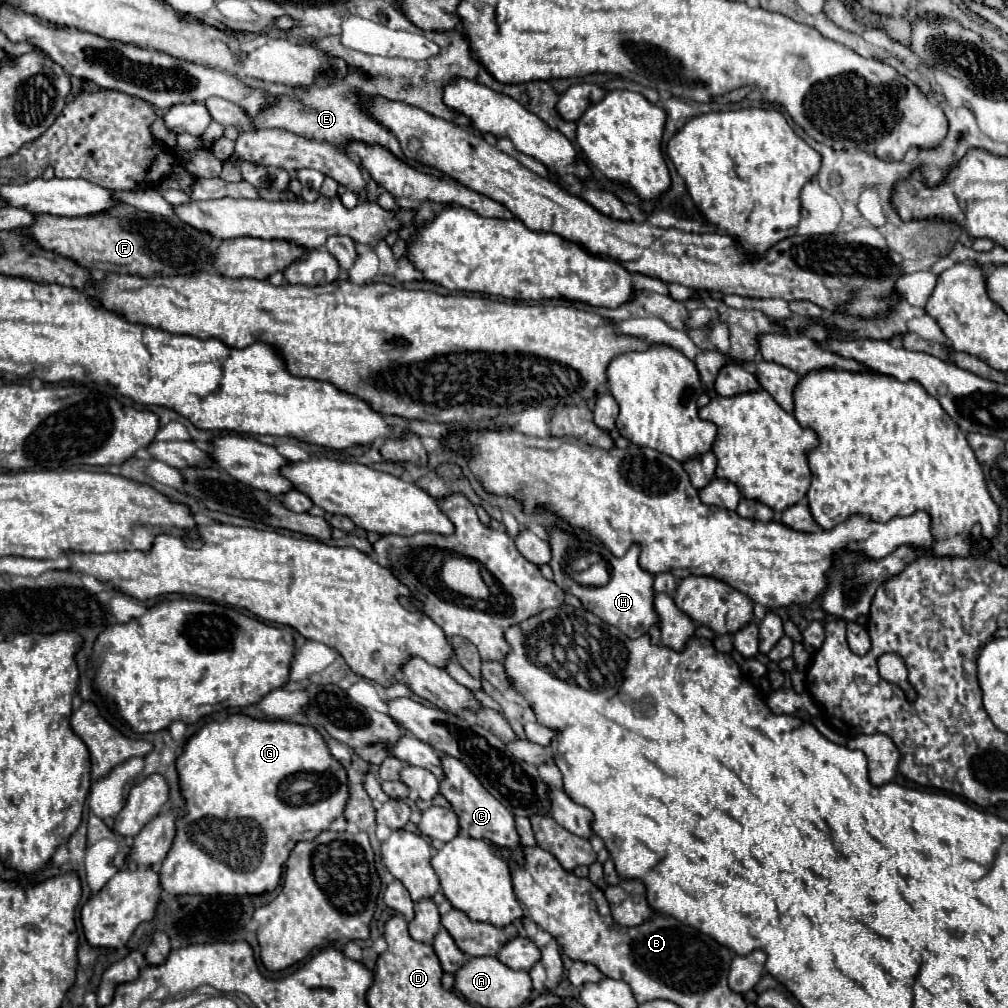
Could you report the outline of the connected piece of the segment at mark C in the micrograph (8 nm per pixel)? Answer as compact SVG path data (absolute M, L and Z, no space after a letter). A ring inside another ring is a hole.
M441 754L441 766L443 766L443 780L439 782L439 792L453 806L453 812L459 818L459 826L471 838L491 838L491 842L499 842L499 846L519 846L519 834L515 830L513 814L483 788L483 784L475 778L475 774L471 774L471 770L459 758L447 754Z

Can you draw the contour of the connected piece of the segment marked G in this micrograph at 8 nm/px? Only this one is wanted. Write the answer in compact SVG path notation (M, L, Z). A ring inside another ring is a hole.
M231 714L223 722L207 722L187 740L185 752L175 760L175 766L187 814L177 818L173 846L159 870L161 888L171 896L273 892L293 846L327 830L343 814L349 794L347 772L329 754L321 734L311 726L283 720L253 720L245 714Z

